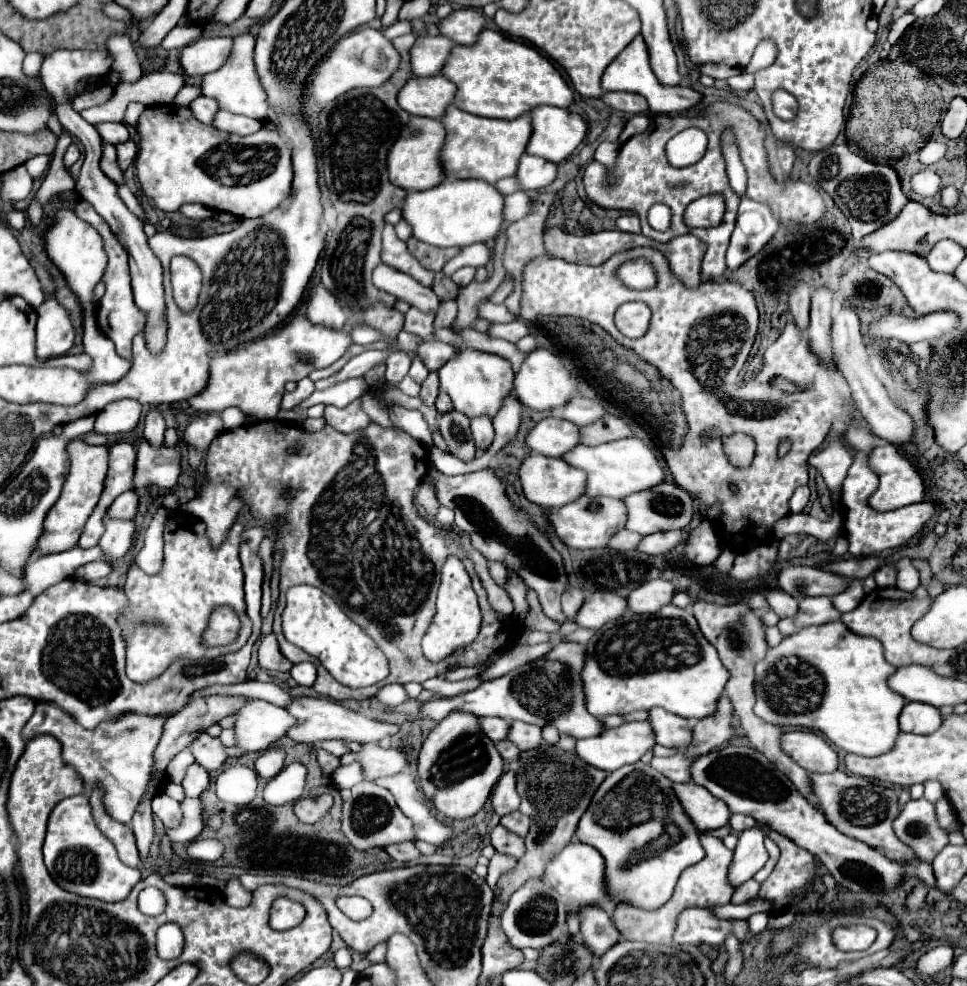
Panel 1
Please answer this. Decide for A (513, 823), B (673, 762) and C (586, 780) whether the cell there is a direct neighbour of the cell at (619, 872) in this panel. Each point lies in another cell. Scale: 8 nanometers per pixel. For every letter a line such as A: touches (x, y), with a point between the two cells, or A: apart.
A: apart
B: touches (661, 773)
C: touches (588, 805)

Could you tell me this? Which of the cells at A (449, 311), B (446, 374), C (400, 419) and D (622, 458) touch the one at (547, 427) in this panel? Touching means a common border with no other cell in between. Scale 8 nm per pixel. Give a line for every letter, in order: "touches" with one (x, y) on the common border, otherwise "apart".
A: apart
B: apart
C: apart
D: touches (569, 450)

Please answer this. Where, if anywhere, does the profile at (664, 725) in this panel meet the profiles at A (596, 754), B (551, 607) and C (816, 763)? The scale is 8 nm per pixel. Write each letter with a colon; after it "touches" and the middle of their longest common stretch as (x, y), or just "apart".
A: touches (652, 730)
B: apart
C: apart

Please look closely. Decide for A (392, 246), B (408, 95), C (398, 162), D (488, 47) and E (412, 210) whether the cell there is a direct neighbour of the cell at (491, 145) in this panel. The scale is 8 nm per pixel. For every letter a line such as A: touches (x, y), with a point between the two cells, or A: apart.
A: apart
B: touches (445, 110)
C: touches (441, 147)
D: touches (487, 117)
E: touches (470, 178)

